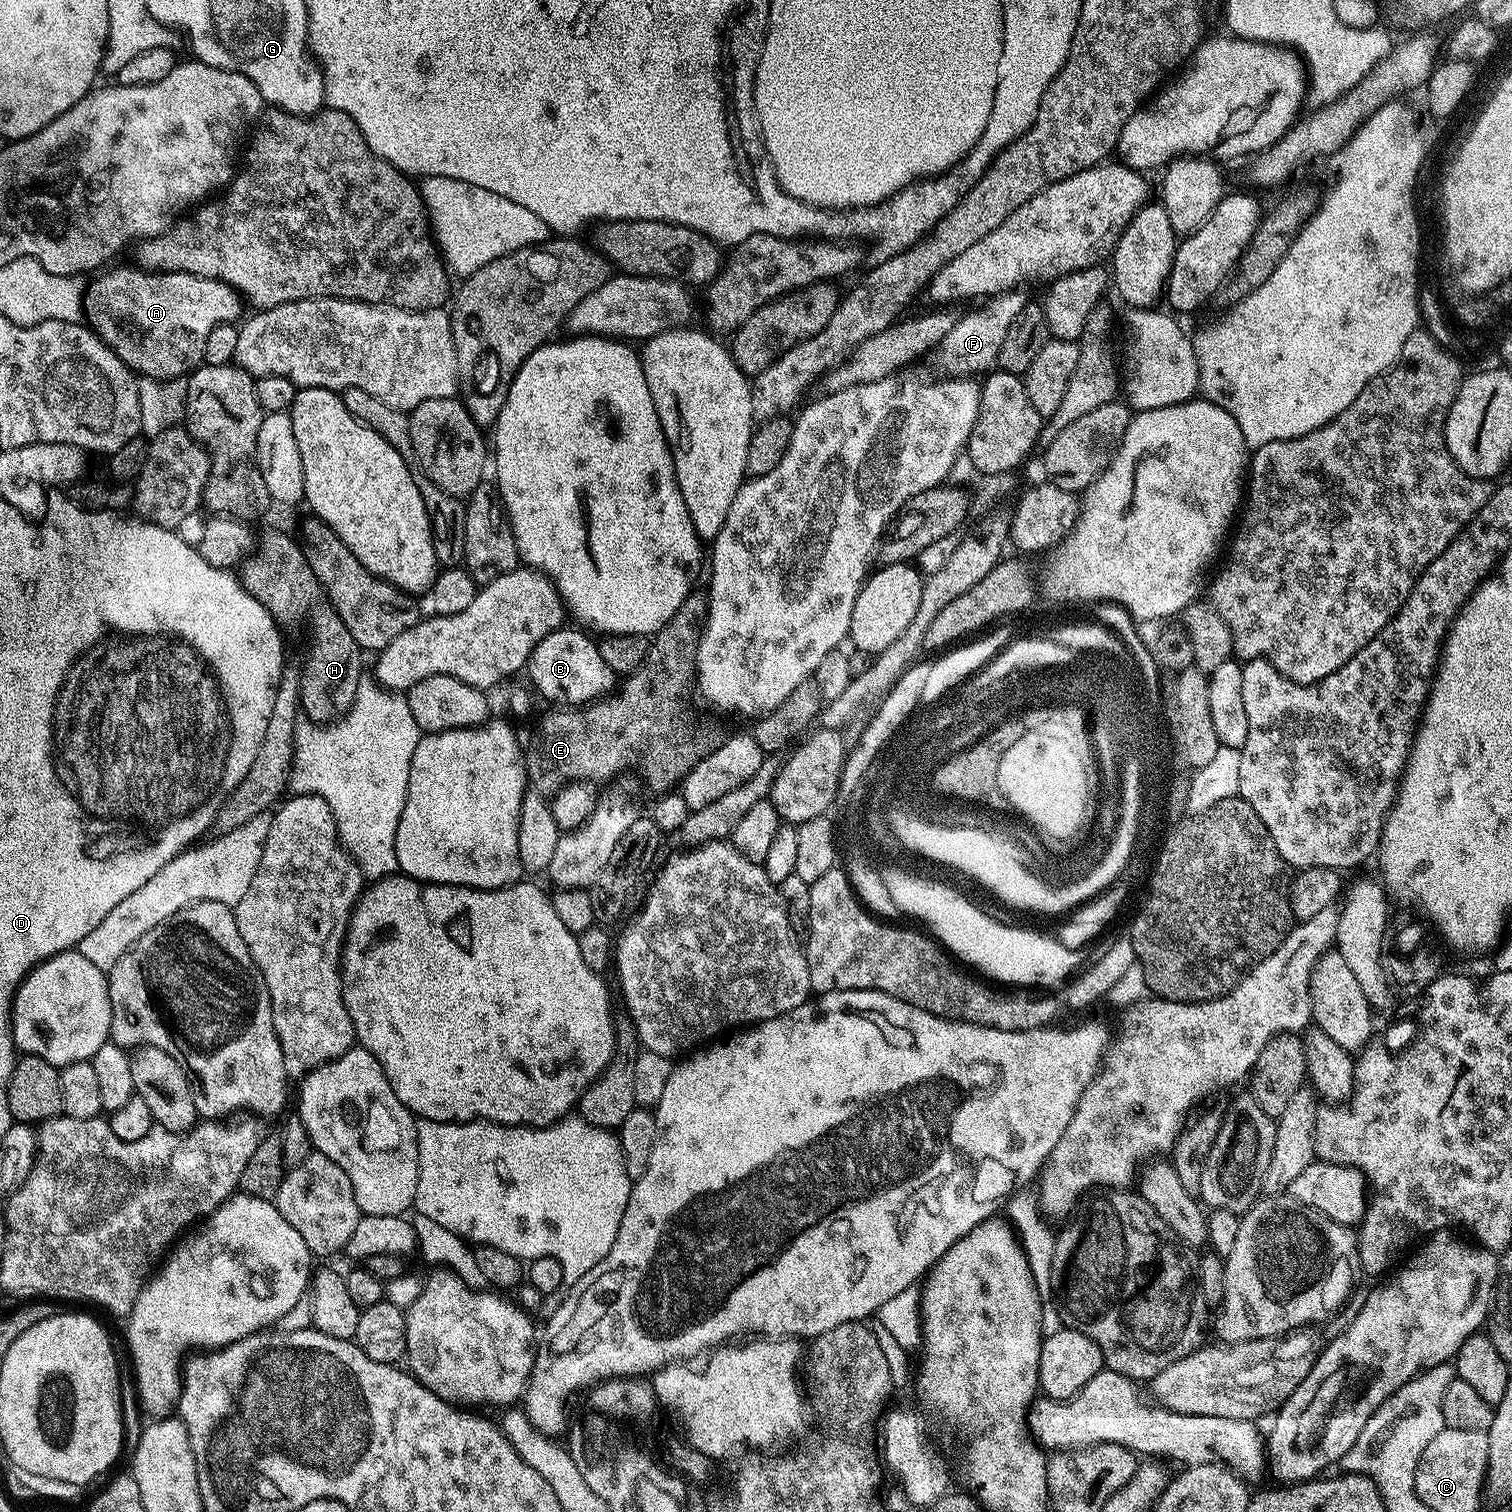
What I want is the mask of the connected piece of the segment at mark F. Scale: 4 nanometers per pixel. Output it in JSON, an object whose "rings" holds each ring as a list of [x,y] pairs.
{"rings":[[[1013,290],[999,292],[996,296],[987,297],[983,302],[972,306],[977,308],[970,309],[965,316],[961,315],[954,330],[950,330],[950,334],[946,334],[934,349],[935,355],[940,355],[940,368],[944,371],[941,373],[952,378],[968,378],[975,375],[974,372],[984,374],[995,369],[1002,341],[1009,327],[1013,325],[1014,318],[1028,303],[1030,296],[1027,296],[1024,290]]]}

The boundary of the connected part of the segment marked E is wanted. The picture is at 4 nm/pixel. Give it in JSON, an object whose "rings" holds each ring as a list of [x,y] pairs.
{"rings":[[[693,590],[678,606],[674,618],[666,622],[651,637],[644,661],[632,673],[619,681],[618,687],[611,694],[583,706],[564,706],[561,712],[548,712],[536,724],[532,732],[532,741],[526,744],[522,763],[527,783],[531,791],[539,792],[545,798],[556,795],[562,786],[575,780],[608,780],[616,776],[627,764],[644,756],[644,776],[653,788],[653,793],[660,794],[673,786],[679,785],[684,776],[706,754],[710,754],[718,743],[714,733],[704,733],[688,721],[684,713],[684,699],[688,688],[693,687],[696,675],[696,644],[700,640],[700,629],[704,622],[706,596],[703,591]]]}

